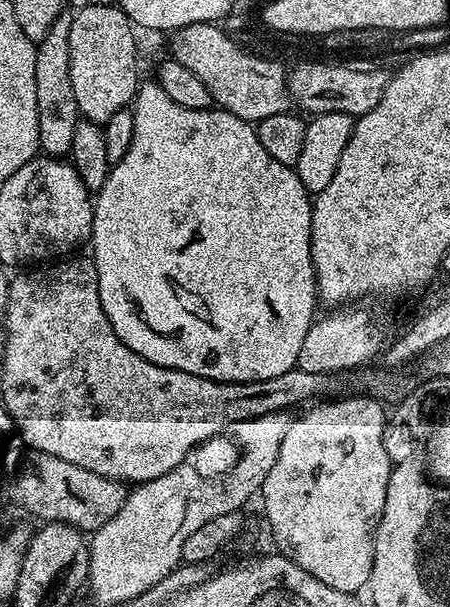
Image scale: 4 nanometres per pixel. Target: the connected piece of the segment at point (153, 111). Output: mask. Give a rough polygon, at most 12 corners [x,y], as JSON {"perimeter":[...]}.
{"perimeter":[[140,85],[99,298],[164,368],[259,382],[319,309],[311,194],[250,121]]}

